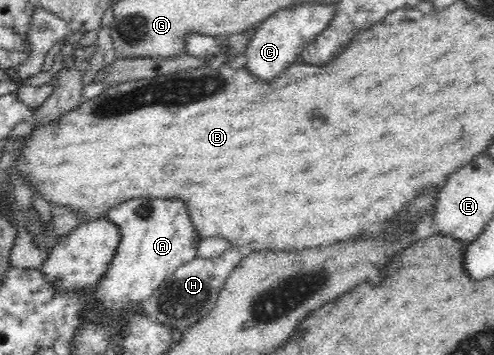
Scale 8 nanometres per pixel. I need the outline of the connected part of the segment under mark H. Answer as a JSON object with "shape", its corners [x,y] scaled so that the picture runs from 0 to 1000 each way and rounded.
{"shape":[[[480,699],[457,701],[439,724],[399,724],[374,746],[366,746],[354,761],[354,769],[348,769],[346,780],[334,783],[308,837],[281,856],[285,885],[360,932],[370,935],[374,927],[391,921],[433,870],[457,786],[488,741],[496,710],[484,707]]]}

